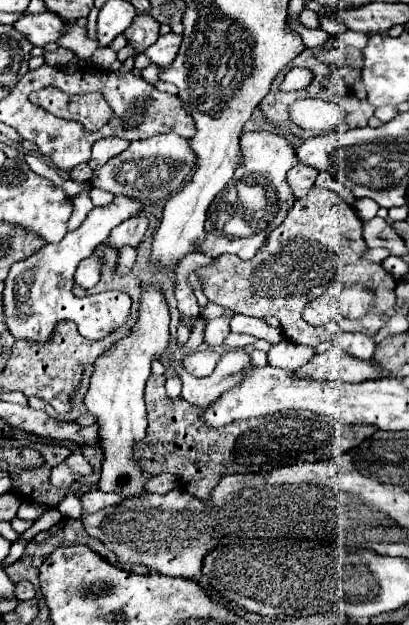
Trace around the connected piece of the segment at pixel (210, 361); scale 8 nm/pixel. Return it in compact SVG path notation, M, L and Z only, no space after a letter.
M212 350L194 352L194 354L188 354L184 358L184 368L196 378L206 378L206 376L210 376L214 372L218 360L220 360L218 352L212 352Z

